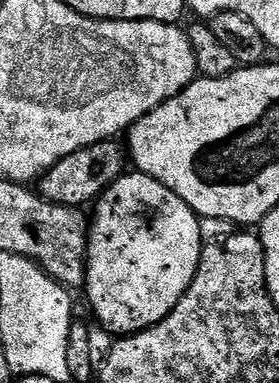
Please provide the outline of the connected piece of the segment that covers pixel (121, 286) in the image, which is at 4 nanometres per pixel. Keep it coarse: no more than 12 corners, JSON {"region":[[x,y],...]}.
{"region":[[126,173],[88,233],[88,303],[113,336],[161,323],[206,236],[162,181]]}

